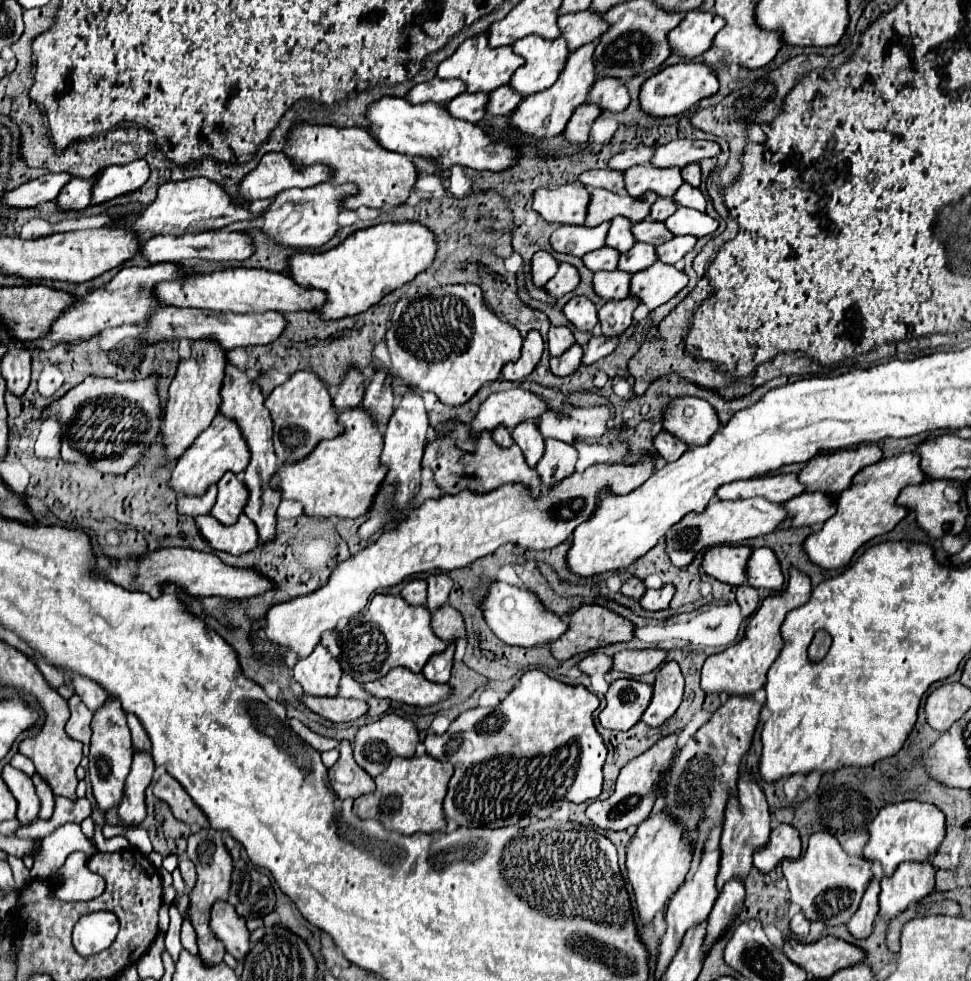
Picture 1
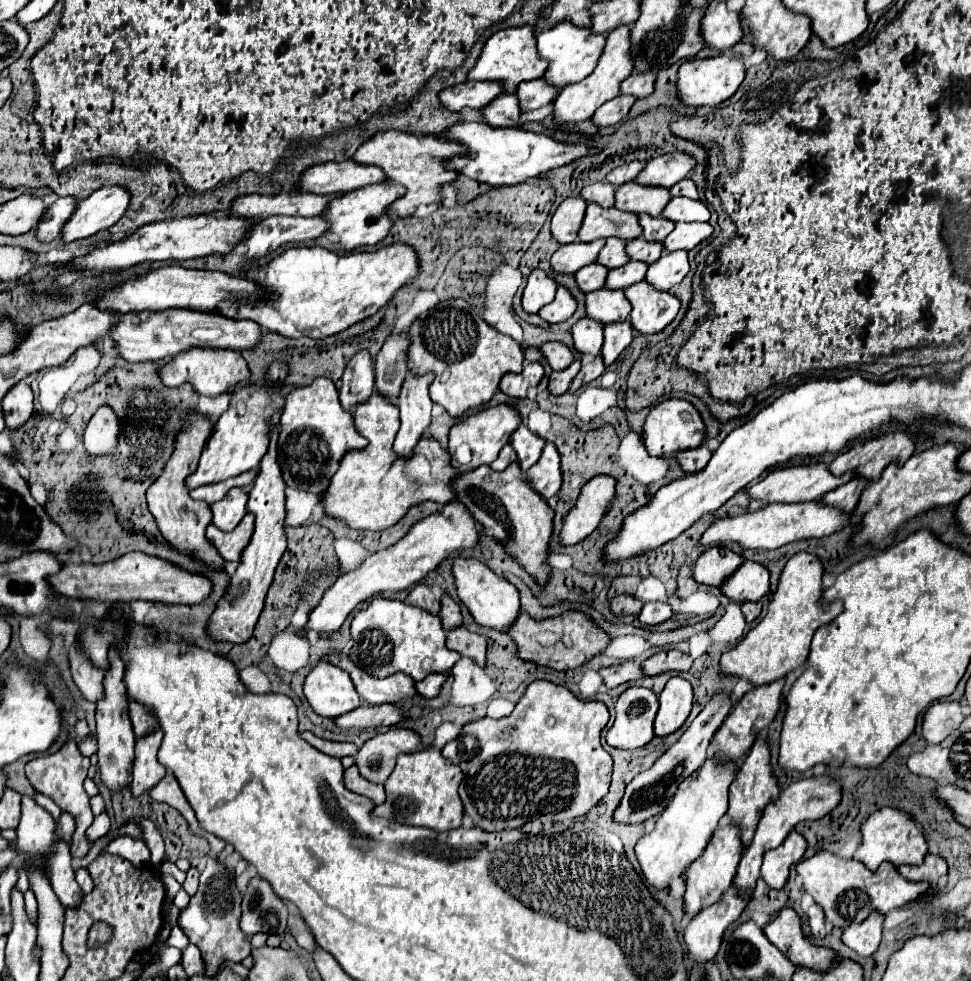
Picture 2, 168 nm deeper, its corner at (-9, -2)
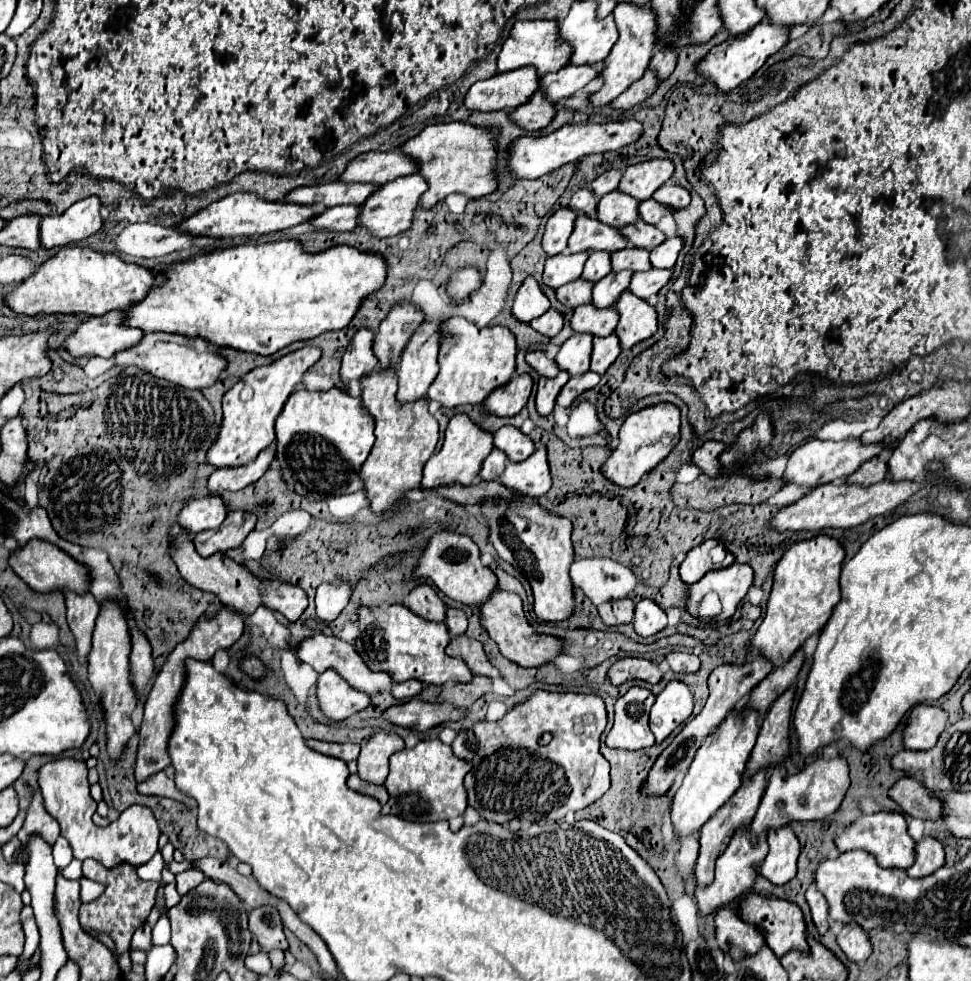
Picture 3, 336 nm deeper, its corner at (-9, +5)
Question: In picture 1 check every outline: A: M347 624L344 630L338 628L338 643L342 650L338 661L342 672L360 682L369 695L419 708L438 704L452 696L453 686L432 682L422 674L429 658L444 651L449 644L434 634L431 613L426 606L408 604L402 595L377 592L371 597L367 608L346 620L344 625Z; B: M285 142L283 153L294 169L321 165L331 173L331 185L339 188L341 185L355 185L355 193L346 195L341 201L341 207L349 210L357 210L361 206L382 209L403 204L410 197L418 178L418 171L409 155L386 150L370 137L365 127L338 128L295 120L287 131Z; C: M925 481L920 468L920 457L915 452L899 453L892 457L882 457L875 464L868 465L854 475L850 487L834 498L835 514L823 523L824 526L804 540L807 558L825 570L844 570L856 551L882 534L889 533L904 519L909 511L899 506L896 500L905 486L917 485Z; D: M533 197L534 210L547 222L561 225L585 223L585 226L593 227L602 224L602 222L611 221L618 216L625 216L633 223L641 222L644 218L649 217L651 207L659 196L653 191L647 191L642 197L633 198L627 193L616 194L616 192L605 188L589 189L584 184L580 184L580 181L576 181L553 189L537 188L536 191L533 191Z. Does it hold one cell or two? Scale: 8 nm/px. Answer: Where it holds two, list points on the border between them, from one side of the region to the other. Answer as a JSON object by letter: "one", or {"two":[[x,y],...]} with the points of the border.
{"A":{"two":[[421,671],[414,672],[406,667],[397,666],[388,673],[362,684]]},"B":"one","C":"one","D":{"two":[[590,189],[588,206],[585,222]]}}

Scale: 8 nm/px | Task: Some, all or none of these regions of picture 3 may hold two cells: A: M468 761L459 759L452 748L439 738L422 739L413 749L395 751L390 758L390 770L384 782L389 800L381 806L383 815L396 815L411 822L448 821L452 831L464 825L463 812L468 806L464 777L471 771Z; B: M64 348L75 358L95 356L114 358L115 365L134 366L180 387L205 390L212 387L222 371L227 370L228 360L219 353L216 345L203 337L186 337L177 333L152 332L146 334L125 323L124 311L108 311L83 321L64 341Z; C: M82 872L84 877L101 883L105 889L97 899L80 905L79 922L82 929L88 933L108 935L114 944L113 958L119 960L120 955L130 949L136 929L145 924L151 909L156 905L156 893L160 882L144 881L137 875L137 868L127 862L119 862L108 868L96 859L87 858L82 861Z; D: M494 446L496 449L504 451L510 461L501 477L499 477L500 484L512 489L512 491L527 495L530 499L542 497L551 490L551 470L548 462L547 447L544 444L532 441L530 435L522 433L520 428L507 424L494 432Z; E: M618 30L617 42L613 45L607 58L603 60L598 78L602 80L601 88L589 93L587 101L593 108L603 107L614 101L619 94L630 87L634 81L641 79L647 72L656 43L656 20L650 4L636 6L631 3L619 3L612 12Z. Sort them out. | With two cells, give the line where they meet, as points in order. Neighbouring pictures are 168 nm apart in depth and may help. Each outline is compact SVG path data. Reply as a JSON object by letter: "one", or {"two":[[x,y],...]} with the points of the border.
{"A":"one","B":{"two":[[146,335],[133,346],[117,352],[114,357]]},"C":"one","D":{"two":[[537,443],[534,450],[525,460],[510,462]]},"E":"one"}

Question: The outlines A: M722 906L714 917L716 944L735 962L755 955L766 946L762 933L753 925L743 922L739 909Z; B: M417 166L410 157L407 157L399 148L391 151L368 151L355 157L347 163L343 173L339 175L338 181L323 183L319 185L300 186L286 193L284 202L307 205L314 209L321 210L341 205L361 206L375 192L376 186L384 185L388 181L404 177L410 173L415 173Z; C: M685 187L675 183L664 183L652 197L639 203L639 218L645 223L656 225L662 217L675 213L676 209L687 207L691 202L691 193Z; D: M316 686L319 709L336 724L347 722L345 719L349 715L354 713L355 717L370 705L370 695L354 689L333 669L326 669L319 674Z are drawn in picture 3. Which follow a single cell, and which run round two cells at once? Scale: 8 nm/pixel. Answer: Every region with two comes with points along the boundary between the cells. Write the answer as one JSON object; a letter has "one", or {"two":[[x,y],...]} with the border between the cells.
{"A":"one","B":{"two":[[338,181],[372,183],[375,186]]},"C":{"two":[[652,197],[666,206],[676,208]]},"D":"one"}

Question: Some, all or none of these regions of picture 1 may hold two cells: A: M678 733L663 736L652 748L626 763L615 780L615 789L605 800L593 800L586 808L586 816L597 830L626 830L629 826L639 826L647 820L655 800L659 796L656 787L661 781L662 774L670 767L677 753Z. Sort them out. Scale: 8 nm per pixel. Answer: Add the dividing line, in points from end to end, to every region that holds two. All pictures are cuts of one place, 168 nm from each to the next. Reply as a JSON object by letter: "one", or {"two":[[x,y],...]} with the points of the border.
{"A":"one"}

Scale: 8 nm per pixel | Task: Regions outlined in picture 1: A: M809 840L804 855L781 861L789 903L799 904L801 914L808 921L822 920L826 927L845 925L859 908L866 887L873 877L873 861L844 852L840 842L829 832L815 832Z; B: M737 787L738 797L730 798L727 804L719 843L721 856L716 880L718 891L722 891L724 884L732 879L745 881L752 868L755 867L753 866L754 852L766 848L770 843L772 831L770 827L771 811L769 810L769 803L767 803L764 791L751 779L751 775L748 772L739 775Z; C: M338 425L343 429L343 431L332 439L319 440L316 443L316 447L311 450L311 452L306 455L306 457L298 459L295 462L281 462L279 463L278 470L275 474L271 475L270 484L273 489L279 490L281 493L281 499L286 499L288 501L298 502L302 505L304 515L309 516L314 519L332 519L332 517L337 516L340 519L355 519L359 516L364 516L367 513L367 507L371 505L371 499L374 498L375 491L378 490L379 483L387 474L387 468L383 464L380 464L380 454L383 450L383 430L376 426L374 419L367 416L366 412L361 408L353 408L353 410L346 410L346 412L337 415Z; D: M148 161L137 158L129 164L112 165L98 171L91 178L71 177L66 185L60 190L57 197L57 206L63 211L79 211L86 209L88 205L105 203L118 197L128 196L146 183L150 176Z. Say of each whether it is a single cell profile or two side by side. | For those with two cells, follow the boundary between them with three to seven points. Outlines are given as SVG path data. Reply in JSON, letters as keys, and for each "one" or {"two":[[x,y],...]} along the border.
{"A":"one","B":"one","C":"one","D":{"two":[[101,171],[91,189],[91,204]]}}

